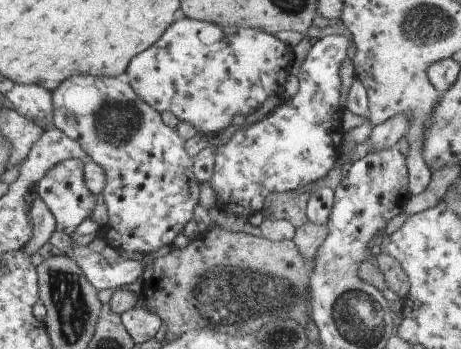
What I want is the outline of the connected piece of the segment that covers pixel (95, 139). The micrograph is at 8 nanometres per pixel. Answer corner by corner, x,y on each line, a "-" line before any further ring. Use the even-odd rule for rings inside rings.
72,75
70,78
64,79
53,91
53,123
58,130
61,130
68,138
79,142
84,150
86,150
89,158
97,162
106,175
106,186
102,192
103,199
106,203
109,221
106,224
104,237
108,238
114,249
130,250
130,252
142,252
142,254
150,254
159,248
172,247
173,240
178,232
185,227
185,224
193,218
193,210
198,204
200,183
194,176
193,160
184,150
185,140
177,133
176,128
171,129
162,121
161,114
156,112
148,103
145,103
128,84
125,76
118,77
93,77
92,75

